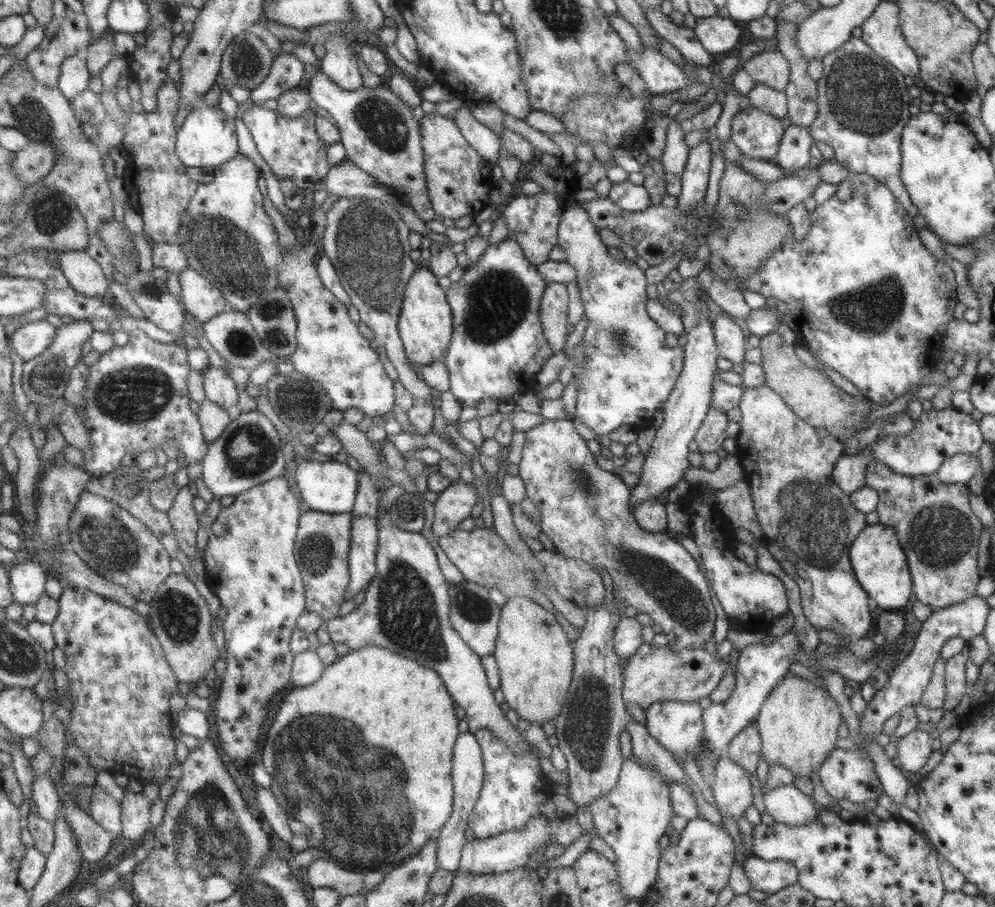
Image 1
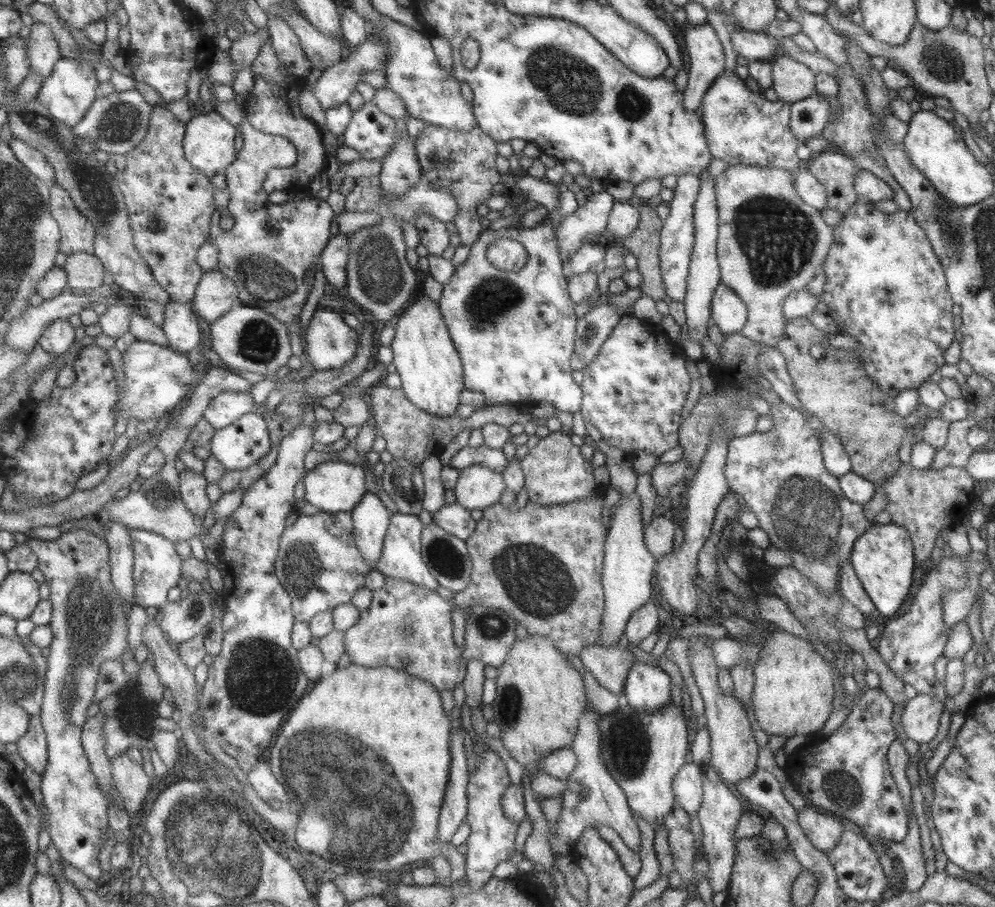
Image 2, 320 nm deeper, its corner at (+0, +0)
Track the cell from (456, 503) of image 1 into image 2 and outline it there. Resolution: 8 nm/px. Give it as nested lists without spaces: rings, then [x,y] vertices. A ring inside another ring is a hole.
[[[472,465],[459,472],[453,488],[456,503],[465,510],[483,510],[496,503],[506,486],[501,474],[481,465]]]

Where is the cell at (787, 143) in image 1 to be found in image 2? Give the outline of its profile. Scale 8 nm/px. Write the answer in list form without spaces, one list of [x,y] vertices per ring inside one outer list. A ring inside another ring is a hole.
[[[811,95],[790,103],[789,128],[799,143],[821,135],[828,118],[829,103],[821,95]]]

